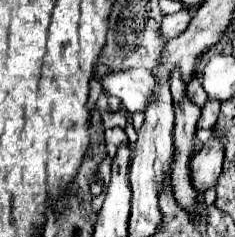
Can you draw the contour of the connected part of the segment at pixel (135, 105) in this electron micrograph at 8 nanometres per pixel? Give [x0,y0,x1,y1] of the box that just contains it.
[100,69,156,113]

